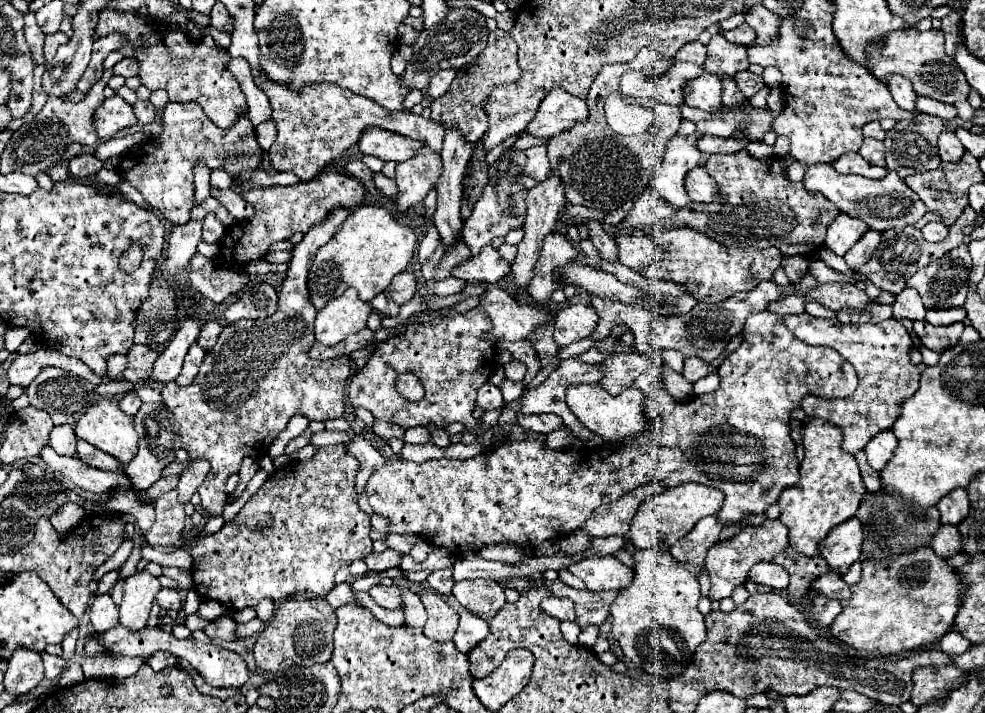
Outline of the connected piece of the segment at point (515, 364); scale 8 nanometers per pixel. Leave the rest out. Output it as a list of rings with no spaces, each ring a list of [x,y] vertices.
[[[511,360],[503,368],[505,368],[505,376],[513,382],[521,382],[523,376],[525,376],[525,364],[519,362],[519,360]]]

